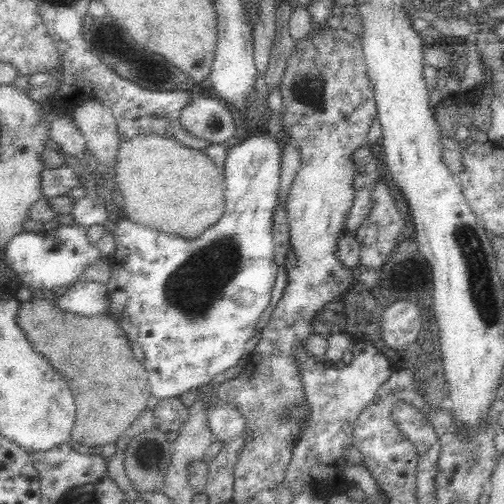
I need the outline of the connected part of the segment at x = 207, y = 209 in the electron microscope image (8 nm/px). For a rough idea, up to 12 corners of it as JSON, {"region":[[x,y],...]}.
{"region":[[152,132],[121,141],[132,222],[190,240],[220,220],[203,151]]}

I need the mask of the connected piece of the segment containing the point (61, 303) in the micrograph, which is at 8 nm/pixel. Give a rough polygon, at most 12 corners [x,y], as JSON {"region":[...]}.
{"region":[[76,282],[56,305],[64,312],[96,317],[110,309],[107,286]]}

